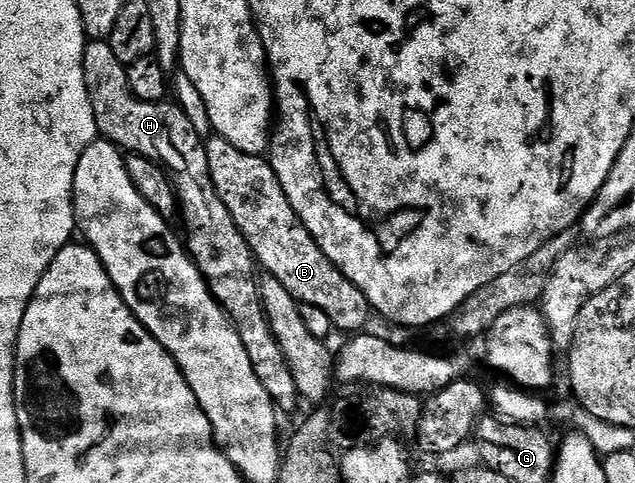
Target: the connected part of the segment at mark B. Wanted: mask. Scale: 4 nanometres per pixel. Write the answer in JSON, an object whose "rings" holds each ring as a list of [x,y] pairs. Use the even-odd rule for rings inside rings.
{"rings":[[[211,135],[206,138],[207,158],[209,159],[209,175],[215,184],[217,195],[225,207],[229,207],[229,215],[237,223],[237,227],[245,235],[249,247],[255,253],[255,260],[260,266],[267,268],[266,272],[272,277],[281,279],[285,291],[293,295],[295,300],[320,308],[331,320],[336,330],[344,329],[345,334],[354,335],[368,328],[373,317],[371,305],[365,295],[353,282],[347,278],[338,267],[321,251],[321,247],[313,239],[313,235],[303,226],[303,221],[293,211],[277,175],[273,171],[270,160],[258,153],[237,151],[233,143],[223,137]]]}

